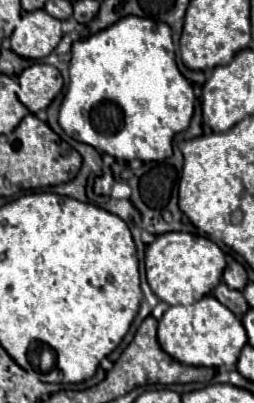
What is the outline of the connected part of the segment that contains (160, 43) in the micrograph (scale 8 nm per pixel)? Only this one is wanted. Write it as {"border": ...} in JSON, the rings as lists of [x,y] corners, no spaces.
{"border":[[[126,16],[122,20],[118,20],[118,24],[112,24],[110,28],[90,36],[88,40],[80,40],[74,44],[72,48],[72,60],[70,60],[70,86],[68,92],[62,100],[60,106],[60,126],[62,130],[72,136],[78,142],[90,144],[94,146],[100,154],[110,154],[116,160],[144,160],[144,162],[152,162],[152,160],[164,160],[168,156],[172,156],[172,138],[178,132],[184,132],[190,124],[192,112],[194,112],[194,90],[192,84],[180,74],[178,66],[176,66],[176,54],[174,54],[174,44],[172,44],[172,30],[166,24],[158,24],[152,20],[138,20],[138,16]]]}

